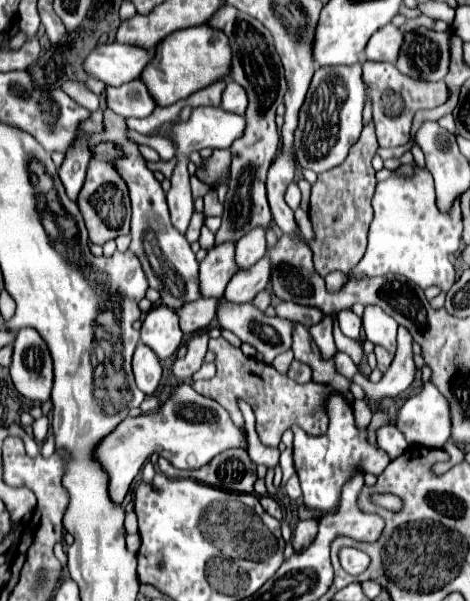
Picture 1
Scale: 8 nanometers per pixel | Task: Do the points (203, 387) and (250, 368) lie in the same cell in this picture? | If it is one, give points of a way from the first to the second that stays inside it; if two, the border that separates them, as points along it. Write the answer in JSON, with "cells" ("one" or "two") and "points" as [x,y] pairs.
{"cells":"one","points":[[226,380]]}

